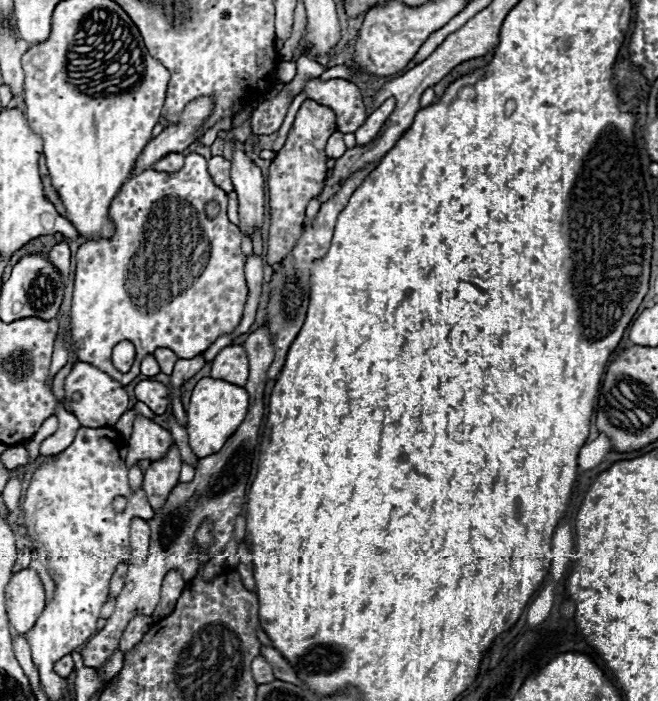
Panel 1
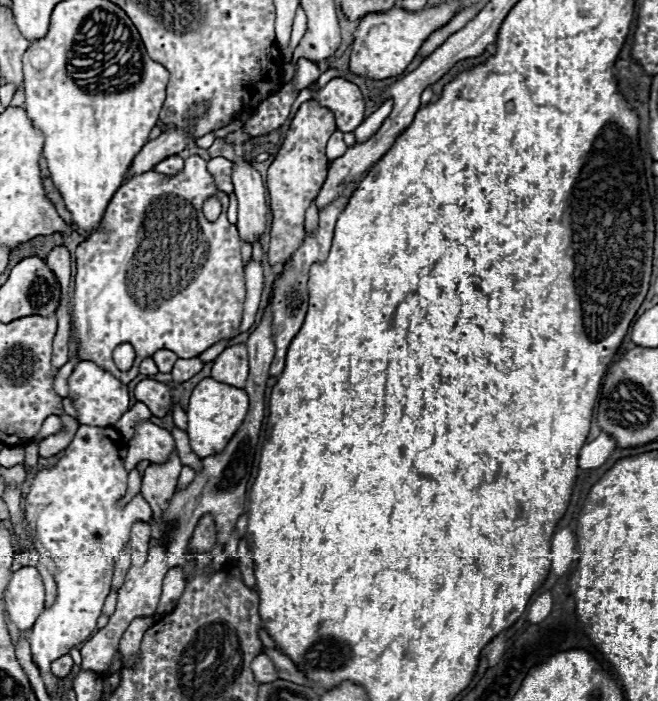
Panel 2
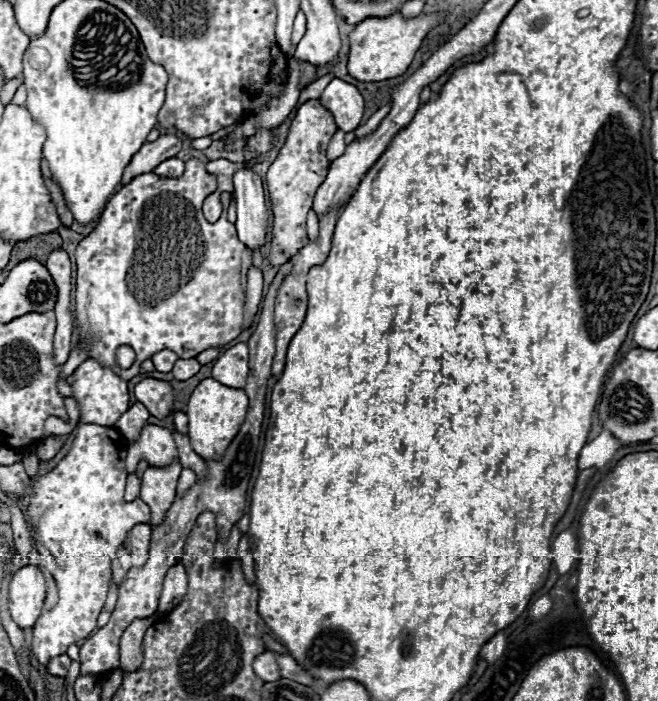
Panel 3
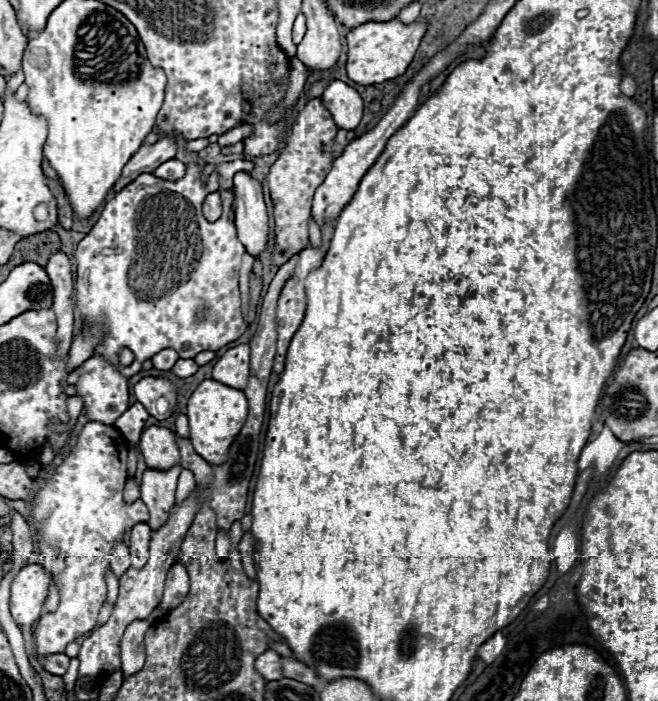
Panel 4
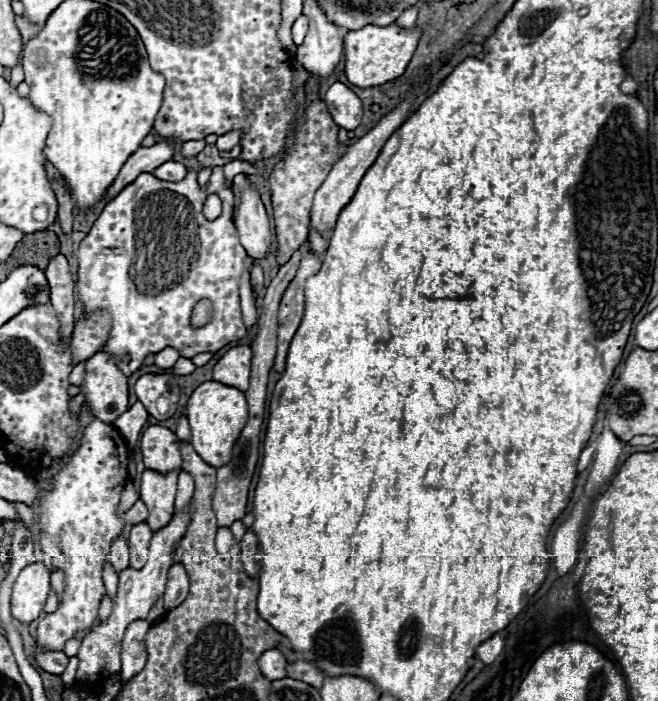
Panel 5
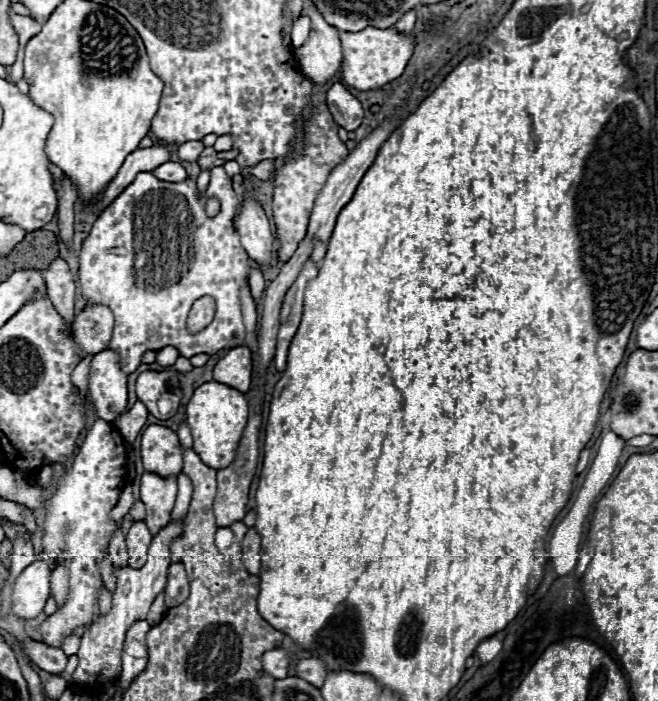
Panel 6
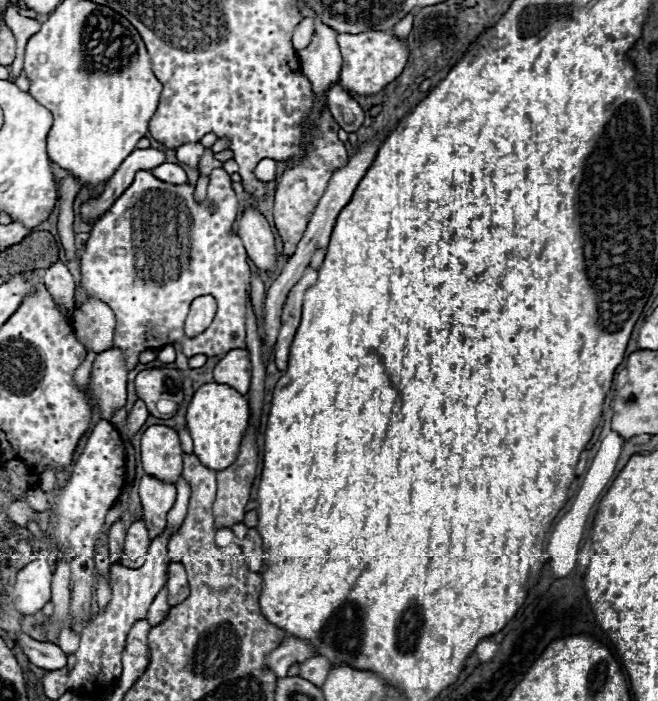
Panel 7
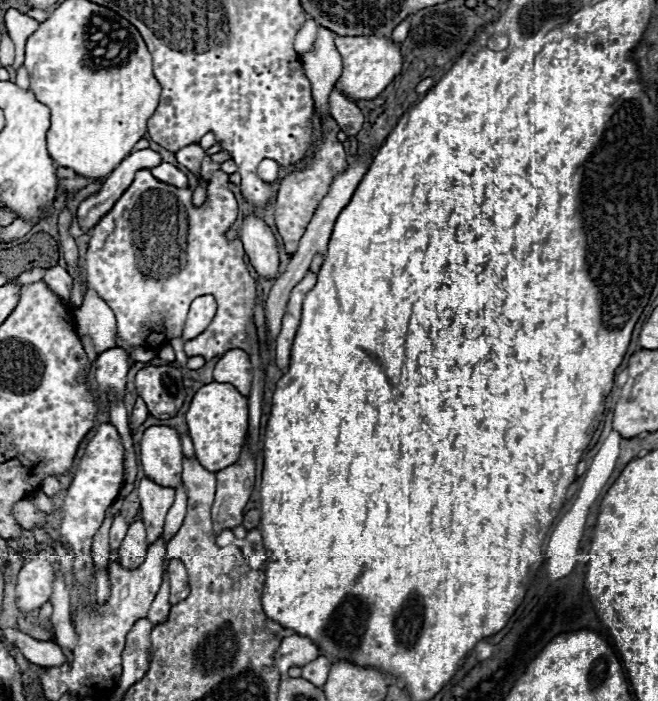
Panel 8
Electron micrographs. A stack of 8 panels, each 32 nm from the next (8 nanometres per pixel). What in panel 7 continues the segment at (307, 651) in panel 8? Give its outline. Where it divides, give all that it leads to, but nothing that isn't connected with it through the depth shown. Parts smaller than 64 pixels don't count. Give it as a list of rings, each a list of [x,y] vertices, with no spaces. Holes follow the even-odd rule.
[[[288,638],[286,642],[282,642],[276,650],[272,650],[266,656],[266,668],[270,672],[274,672],[278,678],[284,678],[288,668],[292,666],[292,662],[302,662],[312,656],[316,656],[316,654],[314,654],[314,648],[310,648],[310,644]]]

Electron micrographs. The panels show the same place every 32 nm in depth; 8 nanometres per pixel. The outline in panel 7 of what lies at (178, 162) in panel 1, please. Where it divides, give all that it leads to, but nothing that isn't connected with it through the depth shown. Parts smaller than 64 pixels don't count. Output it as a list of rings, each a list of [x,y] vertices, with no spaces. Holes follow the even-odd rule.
[[[164,162],[160,166],[156,166],[152,170],[152,174],[162,180],[162,182],[170,182],[170,184],[184,184],[188,178],[186,178],[186,172],[182,170],[180,164],[172,164],[172,162]]]

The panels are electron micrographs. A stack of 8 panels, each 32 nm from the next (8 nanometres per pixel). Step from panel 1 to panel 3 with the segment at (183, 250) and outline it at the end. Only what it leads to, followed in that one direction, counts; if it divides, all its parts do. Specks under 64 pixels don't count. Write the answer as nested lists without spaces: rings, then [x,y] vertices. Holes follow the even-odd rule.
[[[186,138],[182,150],[176,155],[184,162],[188,160],[182,176],[164,178],[154,172],[146,172],[132,178],[108,200],[98,226],[78,244],[74,254],[74,314],[80,342],[86,344],[88,358],[98,360],[126,382],[138,374],[144,360],[164,348],[176,352],[180,358],[196,358],[200,352],[214,346],[223,346],[223,353],[236,344],[246,343],[260,318],[261,305],[252,326],[242,332],[244,290],[240,284],[240,254],[244,244],[238,240],[234,224],[226,220],[230,204],[228,192],[220,194],[224,212],[214,224],[202,216],[202,202],[206,196],[216,192],[216,178],[206,172],[207,158],[203,151],[191,148],[190,143]],[[122,344],[130,344],[136,350],[136,360],[128,370],[120,370],[114,358],[114,350]]]

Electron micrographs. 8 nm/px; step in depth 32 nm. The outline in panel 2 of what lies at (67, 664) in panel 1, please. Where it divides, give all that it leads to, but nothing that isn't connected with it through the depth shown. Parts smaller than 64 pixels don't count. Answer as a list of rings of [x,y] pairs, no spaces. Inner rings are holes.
[[[66,654],[66,656],[62,656],[62,658],[58,658],[58,660],[52,662],[52,672],[54,672],[56,676],[60,676],[60,678],[66,678],[66,676],[70,674],[72,666],[74,666],[74,662],[72,662],[72,658]]]

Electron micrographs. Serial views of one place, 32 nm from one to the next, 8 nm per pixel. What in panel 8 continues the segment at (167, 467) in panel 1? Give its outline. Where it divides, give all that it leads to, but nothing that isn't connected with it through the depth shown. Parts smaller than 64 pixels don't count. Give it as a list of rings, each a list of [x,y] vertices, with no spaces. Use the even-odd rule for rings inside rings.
[[[150,478],[140,480],[140,500],[142,500],[142,522],[146,524],[148,544],[154,544],[156,538],[162,536],[164,518],[174,502],[174,488],[160,486]]]

